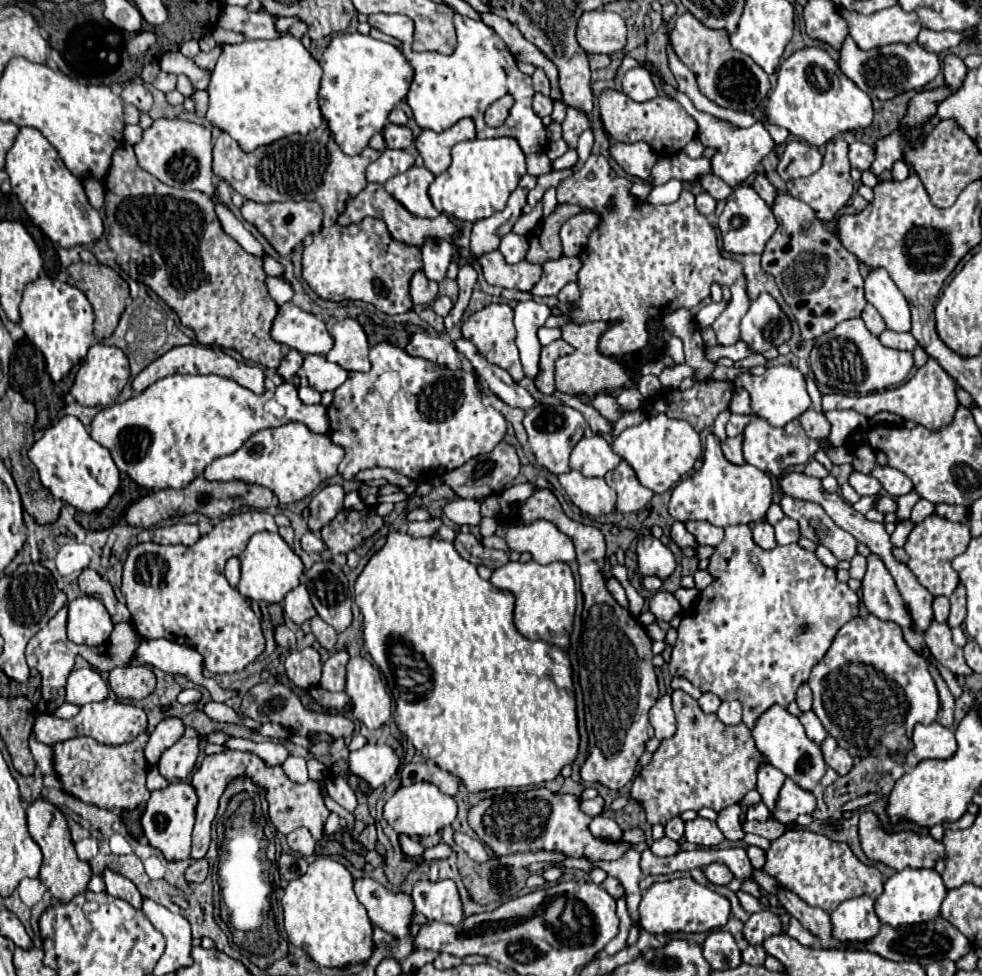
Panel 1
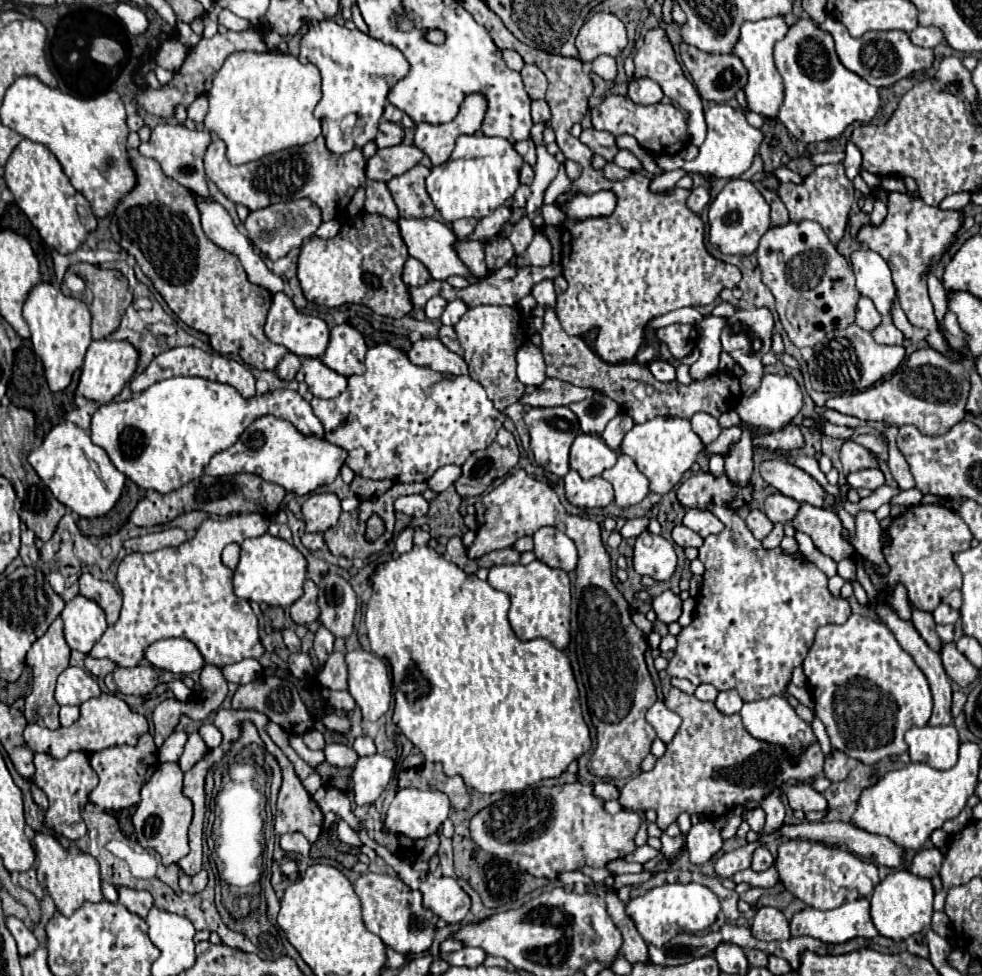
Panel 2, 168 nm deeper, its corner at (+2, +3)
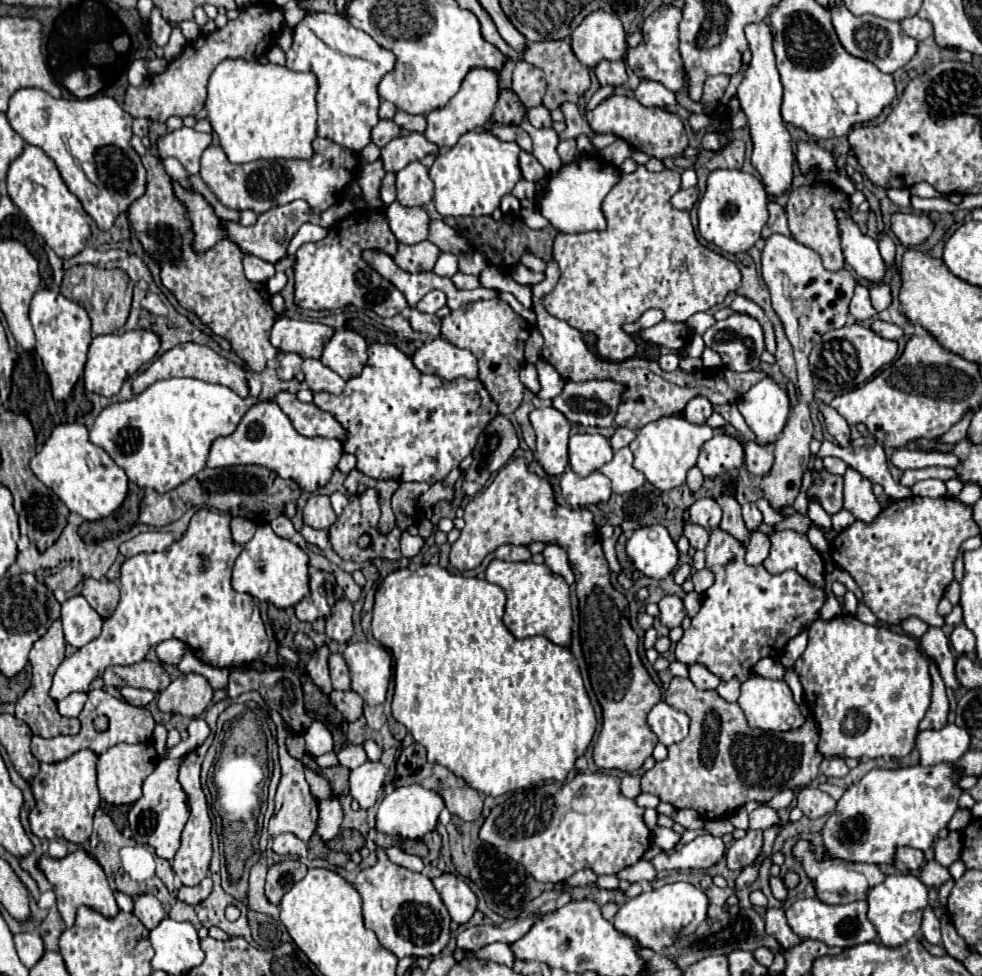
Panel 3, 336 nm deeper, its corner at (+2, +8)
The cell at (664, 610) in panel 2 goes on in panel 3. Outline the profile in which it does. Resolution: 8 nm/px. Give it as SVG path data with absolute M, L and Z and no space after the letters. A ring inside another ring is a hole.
M664 595L658 603L660 607L660 621L666 627L678 627L682 623L682 619L686 617L686 609L682 605L682 599L676 595Z

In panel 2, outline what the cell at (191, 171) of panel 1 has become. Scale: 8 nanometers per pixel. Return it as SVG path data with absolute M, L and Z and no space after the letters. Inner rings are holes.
M164 122L152 130L150 140L140 144L138 150L142 156L158 160L166 176L174 178L178 184L186 186L194 194L200 194L206 200L212 200L208 186L206 186L206 174L204 174L204 164L202 164L202 158L204 158L208 144L210 144L210 132L208 130L188 130L180 124L166 124Z

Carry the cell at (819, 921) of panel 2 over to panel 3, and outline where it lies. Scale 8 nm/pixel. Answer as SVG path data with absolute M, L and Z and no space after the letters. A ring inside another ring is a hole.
M798 899L786 909L788 925L800 939L818 939L832 947L854 947L876 937L876 927L868 921L868 903L854 901L846 905L826 905L818 899Z

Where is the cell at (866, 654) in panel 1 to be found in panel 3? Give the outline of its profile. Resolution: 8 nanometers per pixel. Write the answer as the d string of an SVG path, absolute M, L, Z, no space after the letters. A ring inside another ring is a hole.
M838 615L830 621L824 621L824 619L816 619L810 627L810 633L808 633L808 647L806 651L802 653L802 657L796 661L794 665L794 671L798 673L800 677L800 683L804 687L804 697L808 699L808 707L820 727L820 743L818 743L818 749L824 757L832 757L832 755L846 755L846 757L856 757L856 759L876 759L876 757L896 757L896 759L902 759L906 757L912 749L914 749L914 737L918 733L918 723L922 721L924 713L928 711L928 705L930 705L930 691L932 691L932 681L930 681L930 673L928 673L928 661L922 657L920 649L918 649L918 641L912 639L910 635L904 635L904 633L896 633L892 629L888 629L886 625L866 625L862 623L858 617L854 615Z

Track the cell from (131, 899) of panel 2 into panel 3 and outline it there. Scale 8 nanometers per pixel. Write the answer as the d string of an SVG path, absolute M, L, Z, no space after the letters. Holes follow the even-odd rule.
M144 893L144 895L134 897L134 915L144 923L146 929L152 929L152 925L156 925L156 921L164 919L166 913L154 895Z

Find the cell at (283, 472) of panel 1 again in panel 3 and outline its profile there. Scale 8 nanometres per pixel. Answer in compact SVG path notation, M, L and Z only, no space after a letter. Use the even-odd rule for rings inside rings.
M258 403L254 405L244 419L240 421L238 429L228 437L218 437L208 455L208 467L230 467L230 465L260 465L274 473L278 473L282 479L292 479L298 483L302 491L316 491L324 487L344 449L338 439L322 439L322 437L304 437L300 435L286 413L276 403Z

